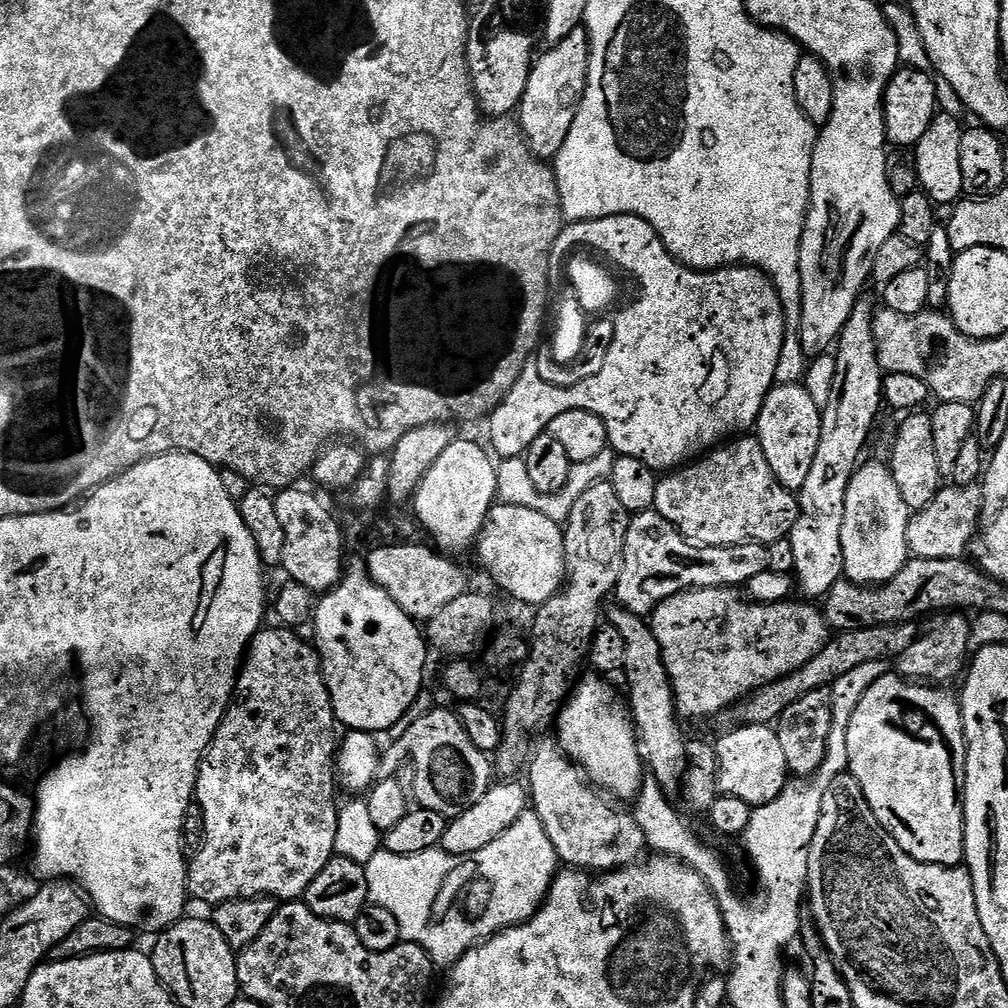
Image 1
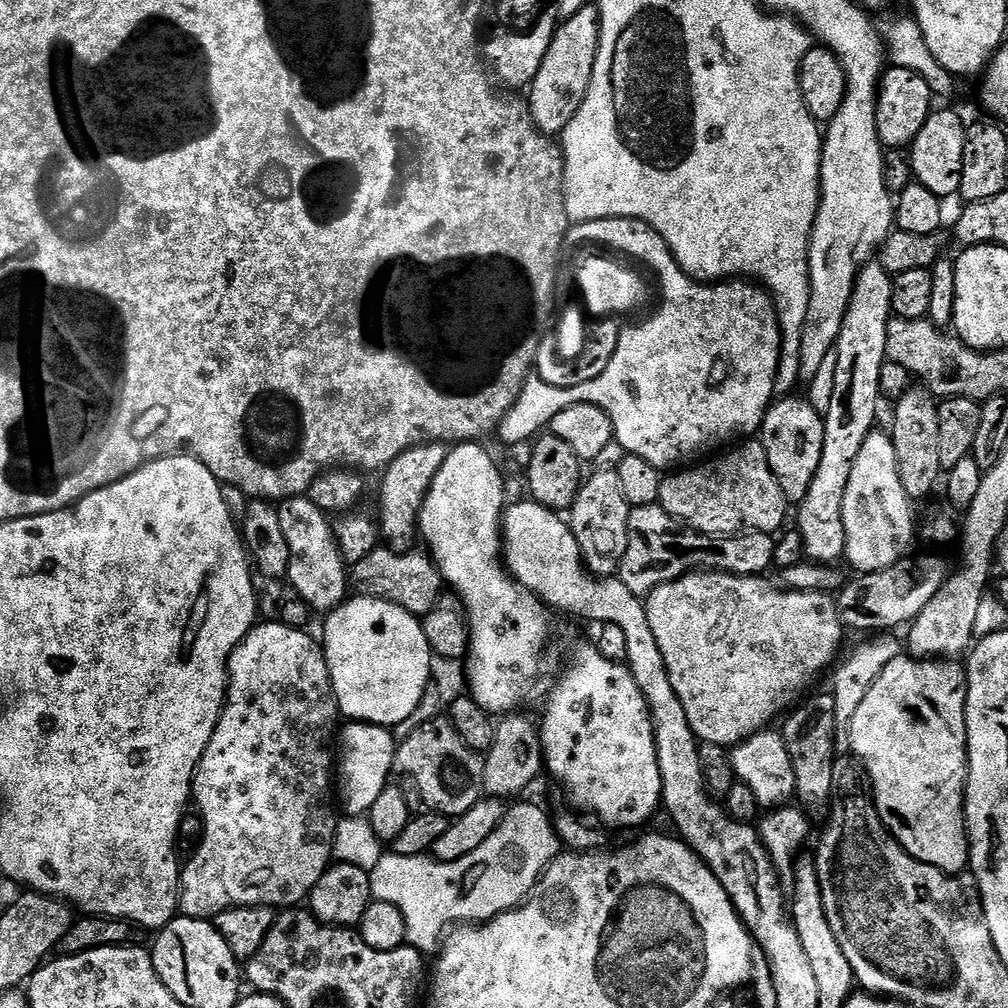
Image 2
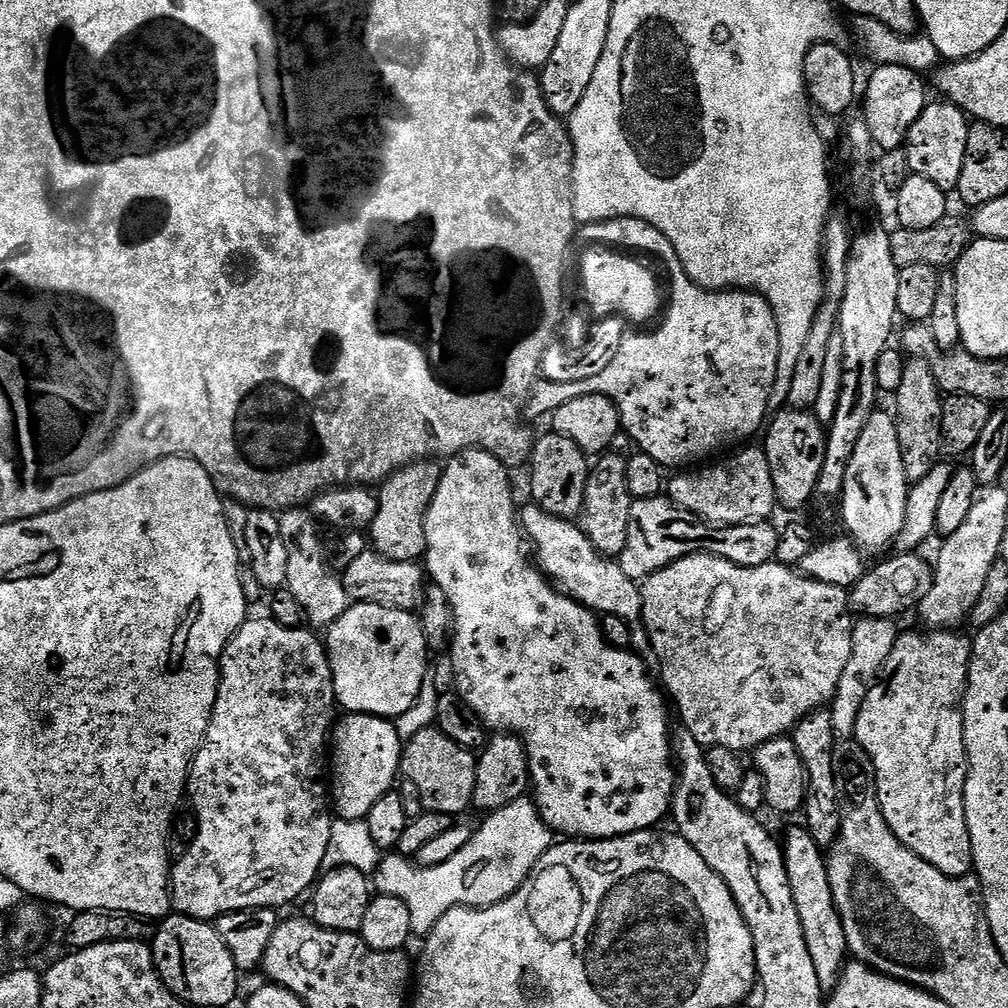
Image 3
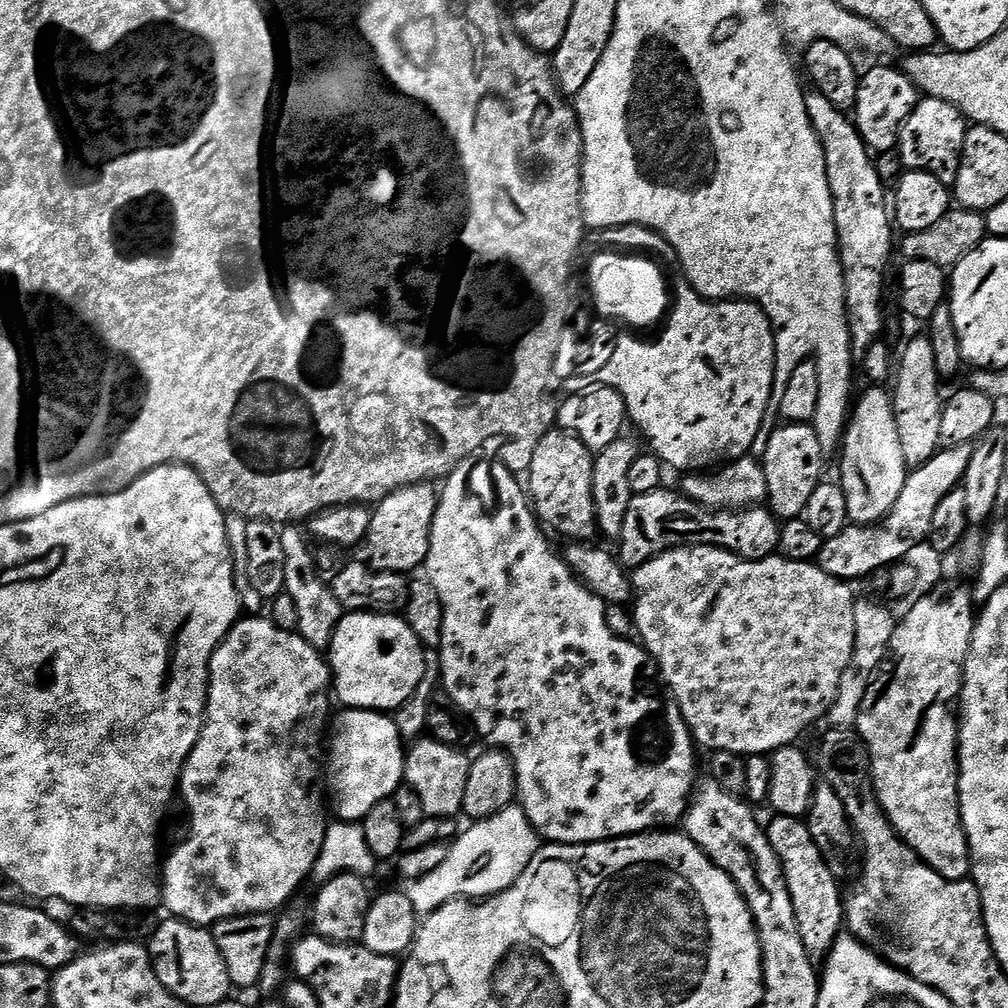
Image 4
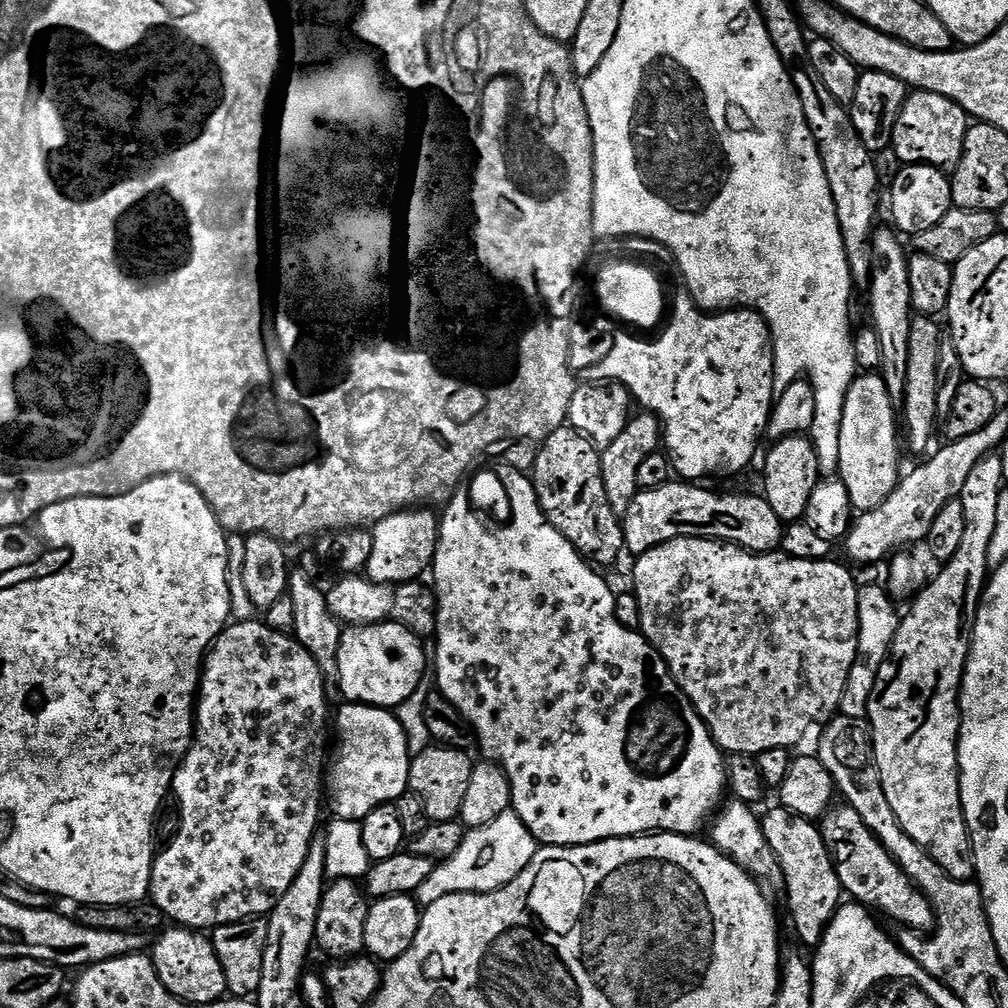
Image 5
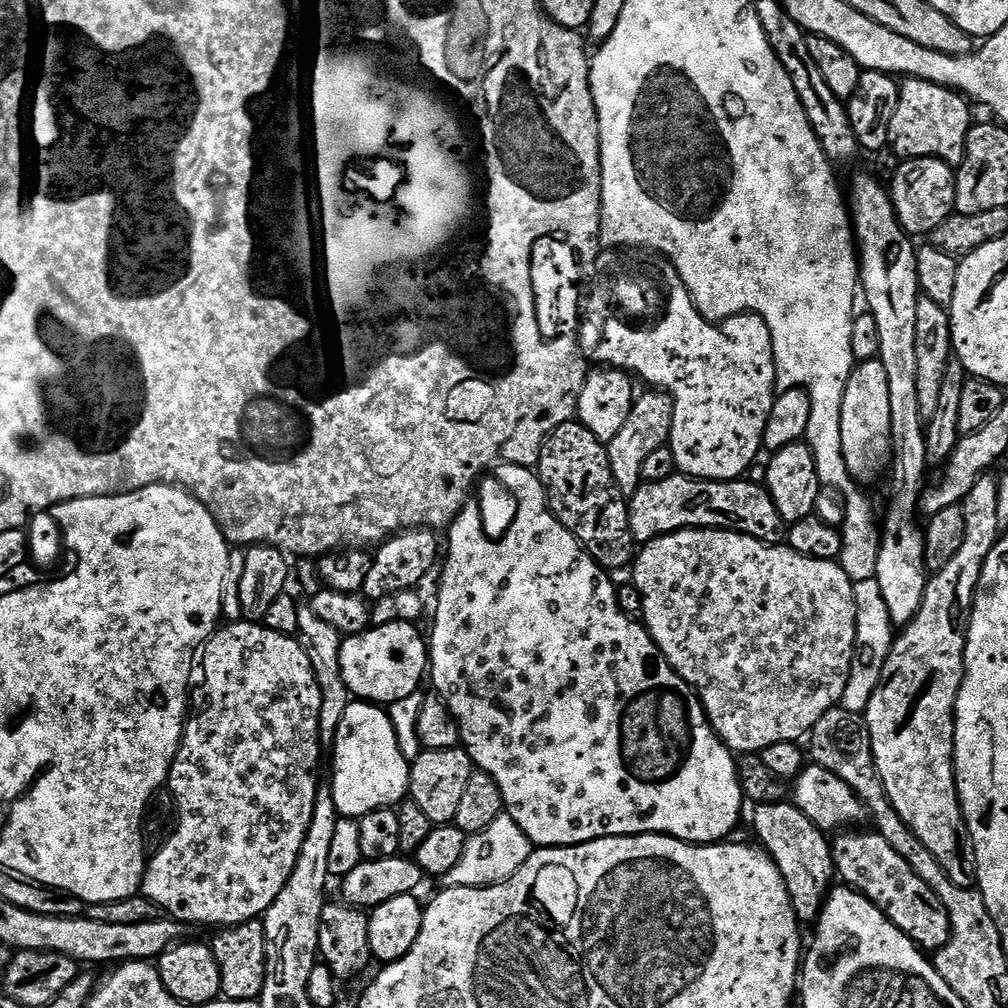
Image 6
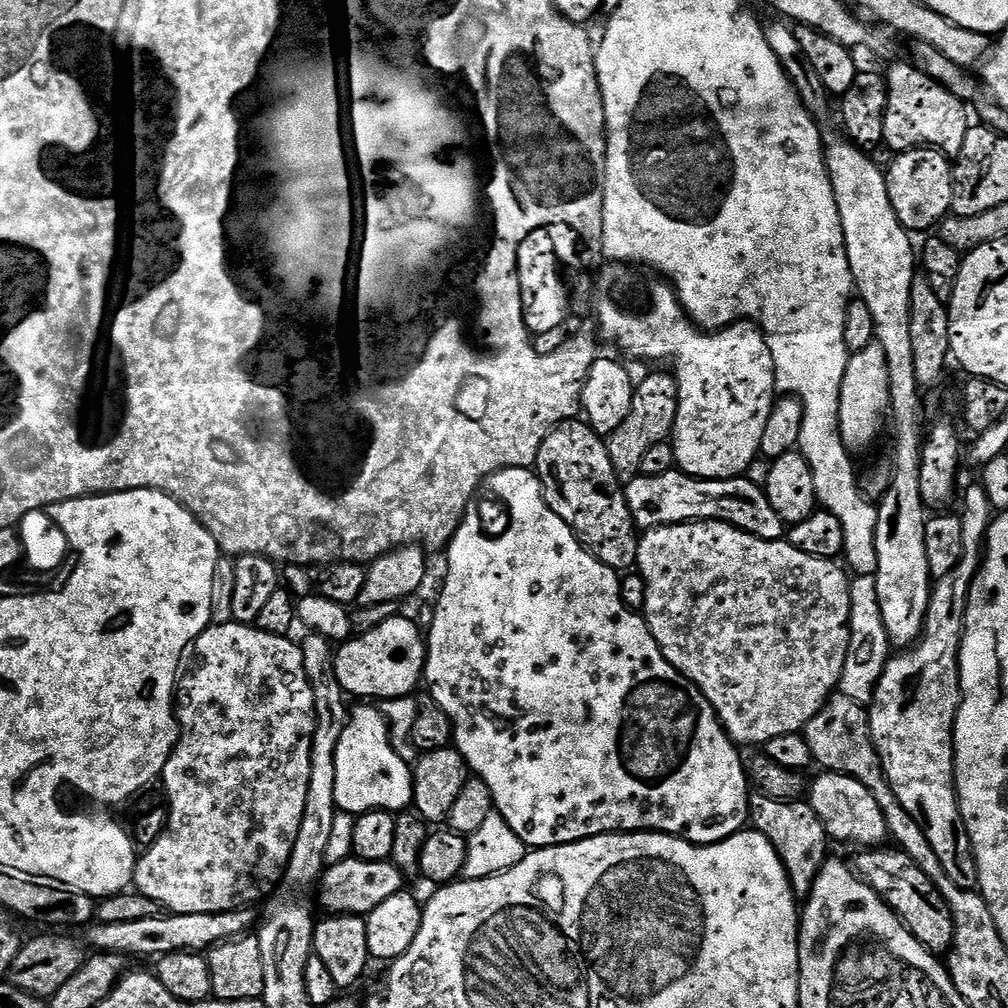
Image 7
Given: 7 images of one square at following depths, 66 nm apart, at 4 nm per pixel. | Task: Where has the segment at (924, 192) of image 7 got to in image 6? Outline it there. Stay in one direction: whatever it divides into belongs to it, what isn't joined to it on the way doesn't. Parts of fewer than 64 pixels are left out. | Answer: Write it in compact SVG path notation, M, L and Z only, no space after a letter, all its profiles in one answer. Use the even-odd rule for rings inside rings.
M913 156L905 159L898 166L898 174L890 182L890 195L896 208L896 217L905 232L913 238L927 237L946 217L953 215L956 207L956 174L953 165L933 156Z

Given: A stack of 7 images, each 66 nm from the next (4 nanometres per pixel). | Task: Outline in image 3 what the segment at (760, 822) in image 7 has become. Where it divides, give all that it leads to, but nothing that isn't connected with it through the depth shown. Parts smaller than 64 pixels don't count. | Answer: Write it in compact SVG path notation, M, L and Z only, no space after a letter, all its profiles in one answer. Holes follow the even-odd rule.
M803 826L790 829L785 834L784 840L782 836L782 847L794 906L798 910L798 918L802 922L802 930L806 938L806 950L810 950L810 958L814 962L814 971L818 973L818 982L822 990L826 994L831 994L840 981L840 974L844 970L850 953L840 915L834 906L834 898L830 890L826 856L818 846L818 842L810 838L808 829Z

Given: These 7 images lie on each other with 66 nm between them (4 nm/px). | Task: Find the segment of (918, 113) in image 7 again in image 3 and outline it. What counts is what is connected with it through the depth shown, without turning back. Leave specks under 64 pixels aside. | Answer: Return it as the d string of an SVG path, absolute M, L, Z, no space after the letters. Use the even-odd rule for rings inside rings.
M929 102L922 114L918 114L918 122L910 126L903 149L910 162L911 175L928 178L943 192L951 193L958 186L958 178L962 178L962 162L966 159L966 138L970 120L958 105L939 103Z

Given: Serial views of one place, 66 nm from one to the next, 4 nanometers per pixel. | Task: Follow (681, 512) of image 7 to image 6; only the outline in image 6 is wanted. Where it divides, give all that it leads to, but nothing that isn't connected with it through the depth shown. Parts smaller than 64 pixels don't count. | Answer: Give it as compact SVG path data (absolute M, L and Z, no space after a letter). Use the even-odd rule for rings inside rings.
M677 474L662 478L662 482L641 483L627 505L632 538L640 546L665 532L681 532L684 528L724 528L727 532L758 538L764 544L779 544L786 536L784 519L778 514L778 506L774 506L767 487L760 482L751 484L748 478L695 480Z

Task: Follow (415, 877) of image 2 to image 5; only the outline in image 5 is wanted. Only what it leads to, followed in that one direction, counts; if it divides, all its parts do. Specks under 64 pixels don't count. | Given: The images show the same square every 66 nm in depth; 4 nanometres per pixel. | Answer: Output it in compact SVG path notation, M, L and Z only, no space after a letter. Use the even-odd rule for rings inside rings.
M509 810L494 818L490 826L471 829L456 853L433 867L430 878L426 878L426 882L422 882L420 887L419 903L427 906L438 902L438 898L446 898L455 892L497 892L514 878L518 878L518 874L522 874L522 870L532 861L537 851L536 840L530 830L526 830L522 818Z

